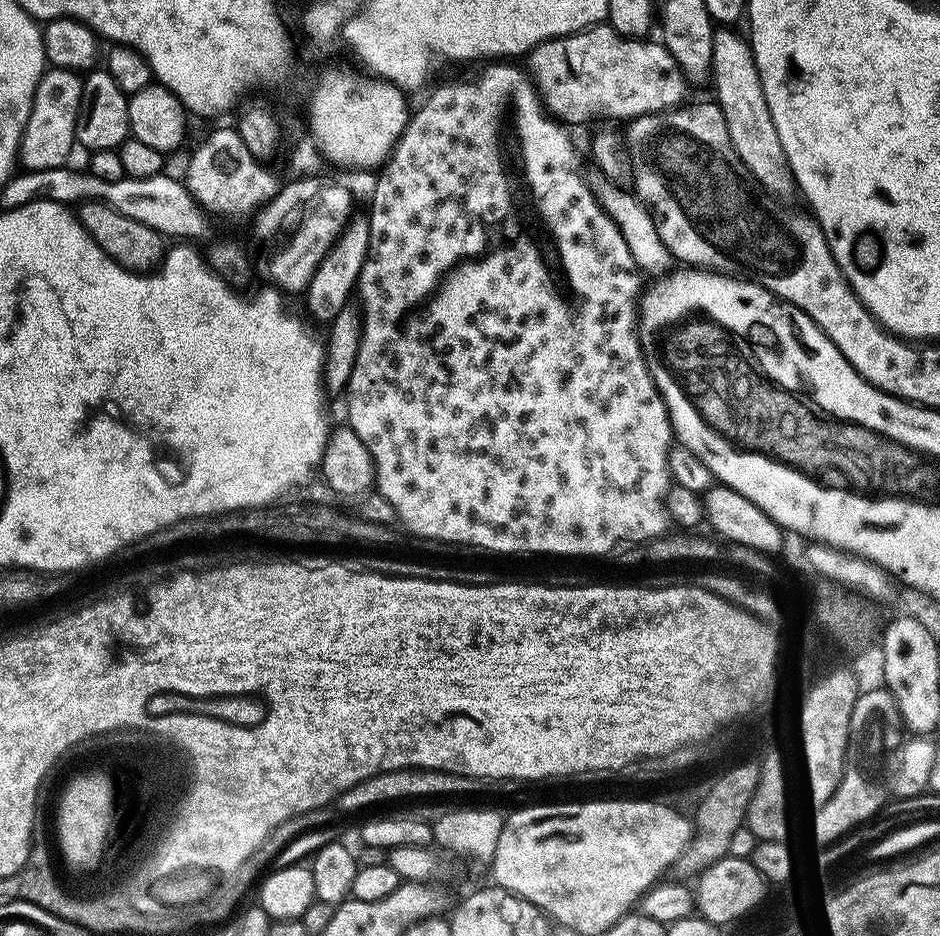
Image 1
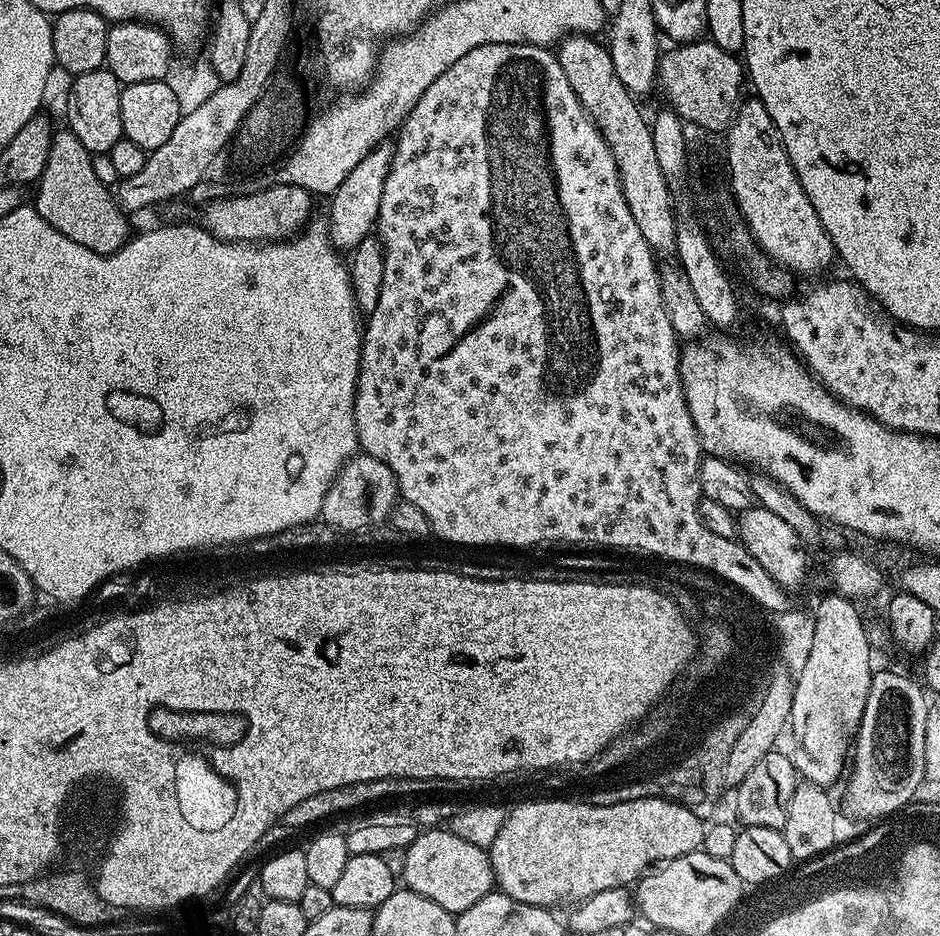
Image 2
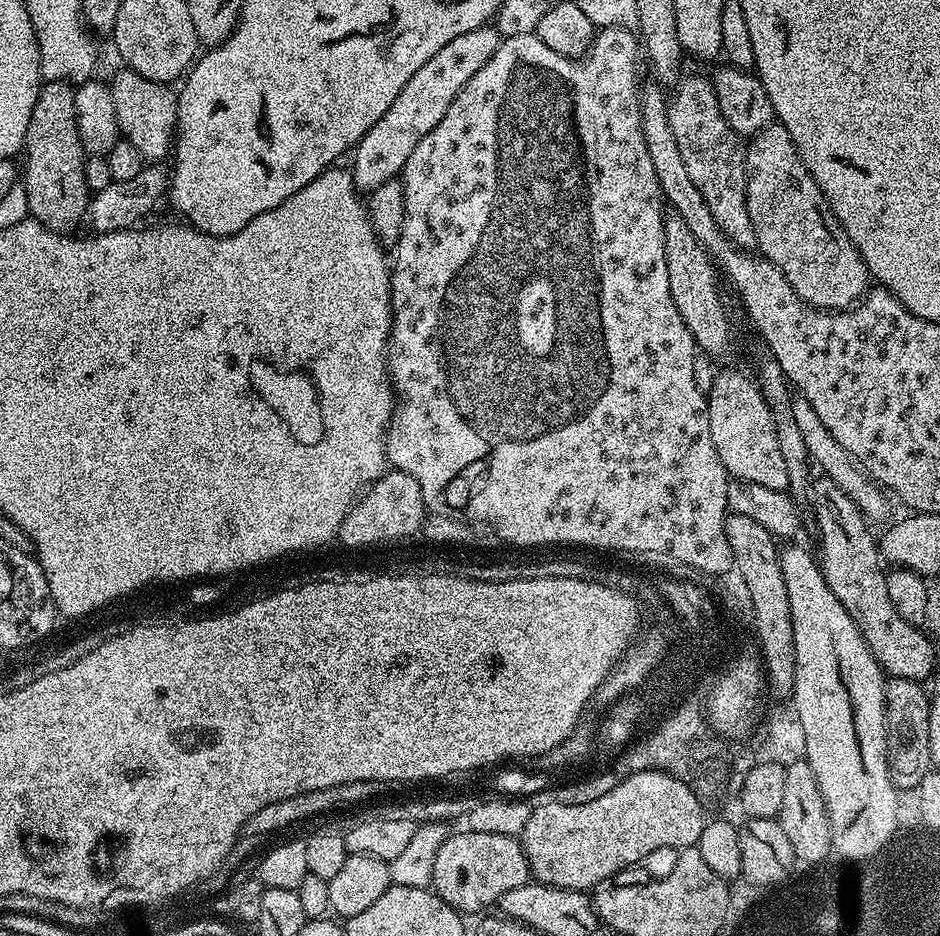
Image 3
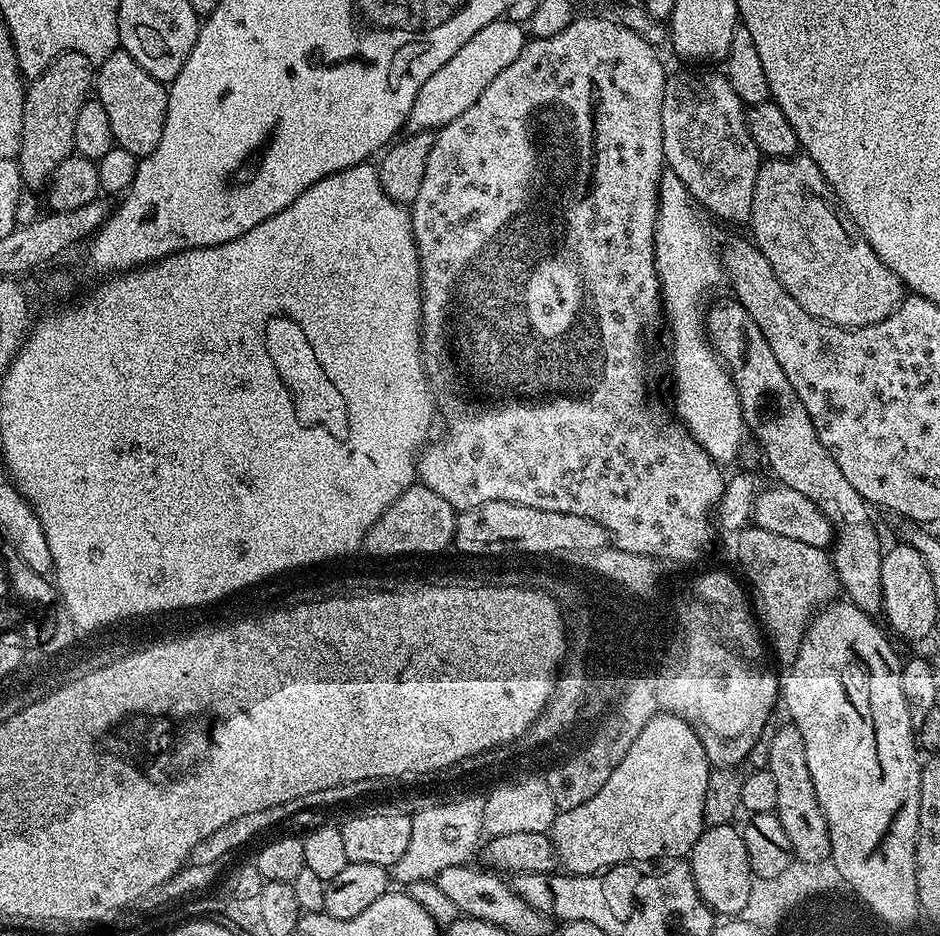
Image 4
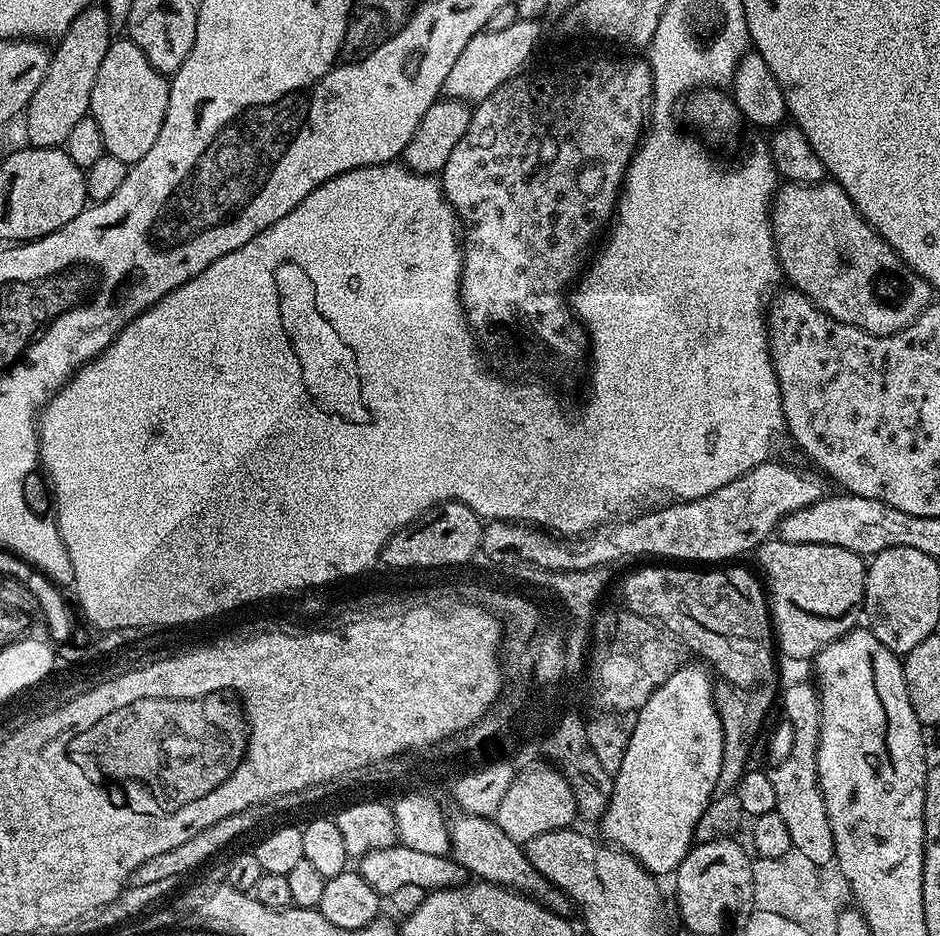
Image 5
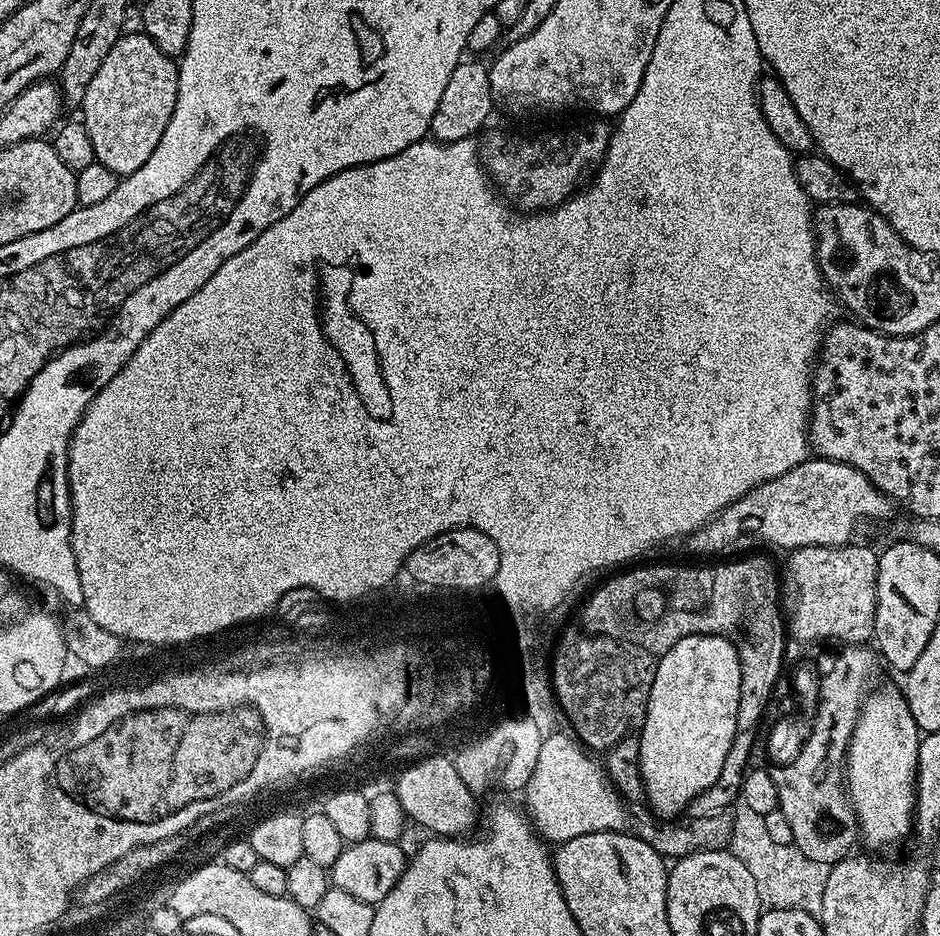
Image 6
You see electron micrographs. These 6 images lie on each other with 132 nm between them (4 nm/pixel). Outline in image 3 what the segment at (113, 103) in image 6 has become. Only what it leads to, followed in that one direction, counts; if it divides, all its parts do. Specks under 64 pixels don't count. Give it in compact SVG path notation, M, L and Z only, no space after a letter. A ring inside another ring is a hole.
M127 66L121 69L121 72L114 73L112 80L110 79L114 94L114 114L118 114L121 137L128 140L130 146L134 146L134 150L138 150L138 154L146 162L160 162L174 148L177 93L167 84L142 78L142 74L133 72Z

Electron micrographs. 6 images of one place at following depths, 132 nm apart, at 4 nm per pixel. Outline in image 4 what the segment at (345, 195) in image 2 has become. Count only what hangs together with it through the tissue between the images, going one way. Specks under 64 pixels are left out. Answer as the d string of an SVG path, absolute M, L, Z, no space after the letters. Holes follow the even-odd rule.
M501 18L490 22L490 26L482 26L482 30L478 30L478 34L474 34L474 38L470 38L470 42L466 42L466 46L462 46L462 50L458 50L458 54L454 54L446 66L442 66L442 70L434 70L434 74L422 82L422 90L418 90L414 106L410 106L407 131L439 130L454 122L454 118L470 110L482 90L486 90L486 86L490 86L490 82L494 82L494 78L498 78L498 74L502 74L502 70L506 70L506 66L510 66L518 54L522 54L525 43L525 25Z

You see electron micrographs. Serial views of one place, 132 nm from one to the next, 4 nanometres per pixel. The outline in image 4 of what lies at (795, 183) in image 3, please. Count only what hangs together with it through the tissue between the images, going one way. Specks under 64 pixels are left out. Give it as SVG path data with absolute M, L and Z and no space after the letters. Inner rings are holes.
M806 154L787 156L781 160L768 158L761 163L760 169L757 172L757 181L754 182L751 226L751 239L754 241L756 248L762 250L762 254L766 254L766 262L770 262L770 266L774 266L774 274L778 278L778 282L782 282L782 286L788 291L790 298L794 298L794 302L798 302L798 306L802 306L802 310L806 310L814 318L825 320L828 324L842 326L843 328L870 326L886 319L898 307L900 301L906 295L905 286L898 278L898 274L890 271L878 258L878 254L874 254L874 250L868 245L866 238L858 230L858 226L844 213L844 209L840 206L840 201L832 193L832 188L826 182L822 170L818 170L818 166Z

